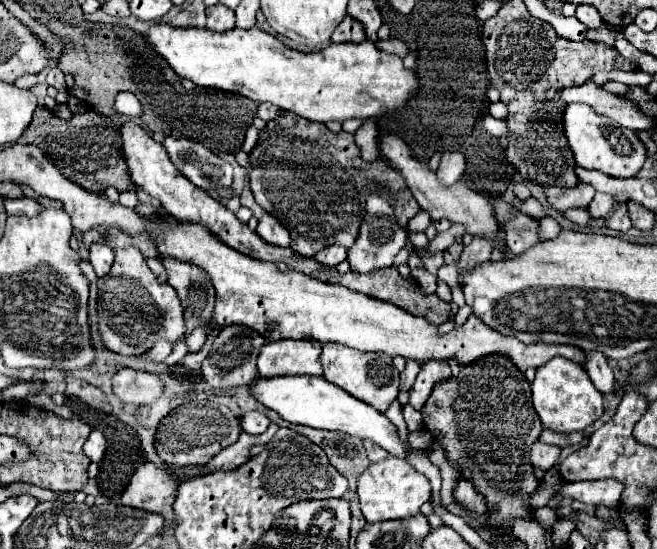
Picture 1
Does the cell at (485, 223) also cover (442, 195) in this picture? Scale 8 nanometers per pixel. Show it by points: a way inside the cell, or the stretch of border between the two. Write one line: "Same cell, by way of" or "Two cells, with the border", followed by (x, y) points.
Same cell, by way of (467, 202)

